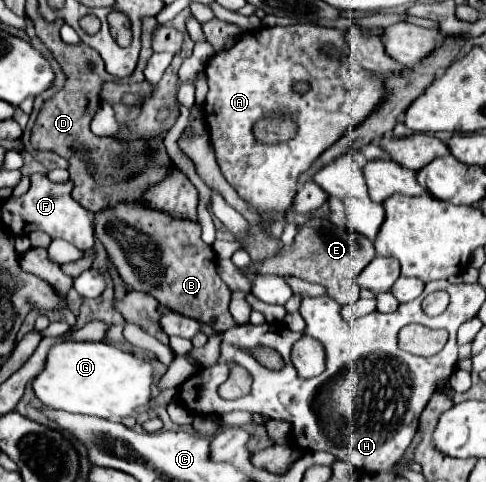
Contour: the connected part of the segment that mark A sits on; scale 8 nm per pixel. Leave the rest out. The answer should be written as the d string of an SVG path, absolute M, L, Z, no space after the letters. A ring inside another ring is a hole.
M295 24L295 26L275 26L275 28L261 28L257 32L247 32L229 50L221 50L209 60L205 68L209 92L203 104L205 120L209 126L209 138L221 174L237 190L237 194L251 206L251 210L257 210L263 216L269 212L287 216L293 196L297 192L297 182L301 172L305 172L317 160L317 156L321 156L325 148L337 142L351 126L361 124L385 96L381 80L363 70L355 60L351 60L351 64L347 66L343 60L345 56L349 56L345 30ZM325 42L331 42L341 52L327 54L323 50ZM297 82L307 82L309 90L303 94L295 92L293 86ZM265 116L293 120L297 126L295 136L287 142L277 142L277 144L257 142L253 126Z

